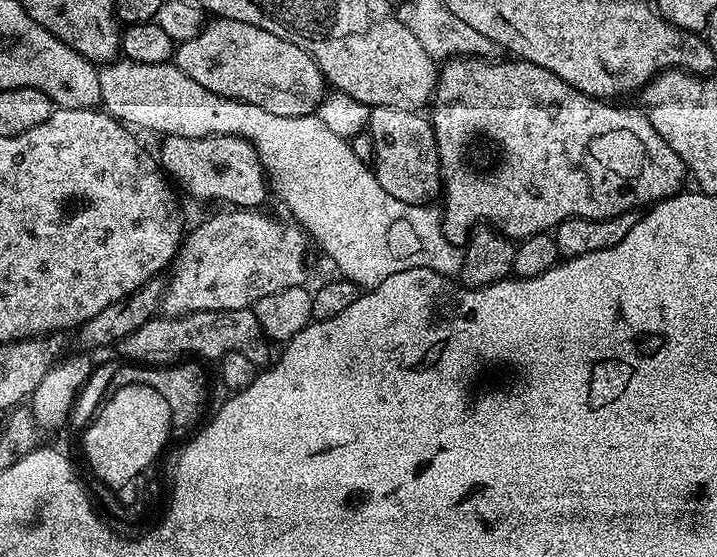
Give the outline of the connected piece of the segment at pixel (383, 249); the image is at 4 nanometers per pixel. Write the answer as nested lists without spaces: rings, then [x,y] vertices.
[[[123,58],[117,59],[115,62],[109,62],[99,69],[100,73],[100,101],[103,111],[108,115],[116,117],[117,120],[125,125],[133,126],[137,124],[140,128],[157,128],[160,134],[169,136],[181,136],[182,138],[202,138],[203,136],[240,136],[246,142],[252,144],[252,148],[258,154],[260,159],[260,167],[264,169],[264,175],[270,185],[273,193],[277,192],[280,195],[280,200],[286,207],[292,211],[292,216],[320,243],[321,248],[330,259],[336,263],[336,268],[341,277],[345,280],[352,281],[357,288],[361,290],[371,290],[380,284],[386,278],[390,278],[390,274],[398,274],[402,270],[410,270],[411,268],[429,268],[434,270],[439,276],[449,278],[455,277],[462,266],[462,258],[464,257],[464,249],[461,245],[450,242],[444,233],[442,216],[439,211],[436,212],[432,206],[428,204],[411,204],[410,202],[402,202],[398,198],[394,198],[394,194],[386,194],[386,190],[382,190],[382,182],[378,182],[375,171],[363,160],[360,160],[351,143],[345,137],[334,134],[334,130],[329,130],[326,127],[326,122],[322,122],[319,115],[311,116],[279,116],[278,114],[270,114],[270,110],[262,110],[262,106],[254,106],[250,102],[242,102],[234,98],[226,98],[222,94],[214,94],[206,88],[200,86],[198,82],[194,82],[194,78],[190,78],[190,74],[186,74],[174,62],[167,64],[134,64],[131,60]]]

